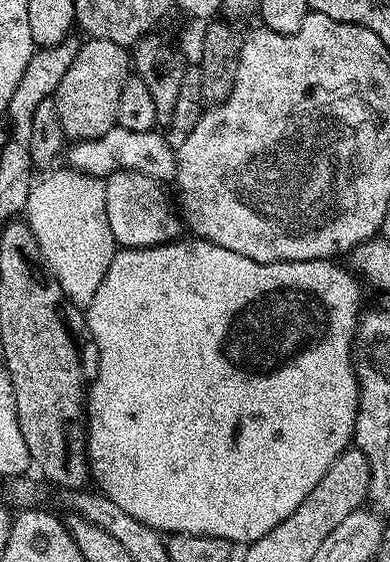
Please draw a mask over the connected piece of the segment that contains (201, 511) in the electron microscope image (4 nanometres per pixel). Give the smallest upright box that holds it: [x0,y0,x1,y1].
[84,238,363,546]

